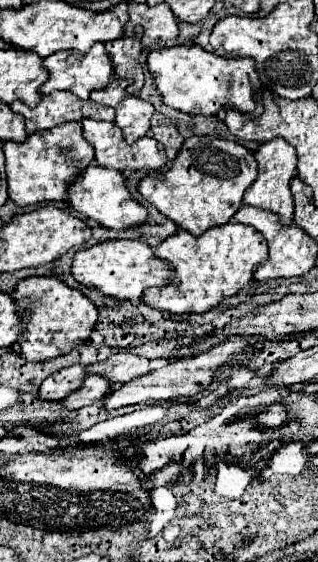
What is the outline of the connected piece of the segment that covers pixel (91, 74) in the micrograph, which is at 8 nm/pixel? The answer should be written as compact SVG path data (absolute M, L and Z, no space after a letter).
M101 42L93 44L89 52L77 52L77 50L65 50L55 52L53 56L47 56L43 60L45 68L49 70L49 80L39 88L41 94L51 94L55 90L69 90L79 98L89 98L93 90L103 90L113 80L113 64L105 52L105 46Z

